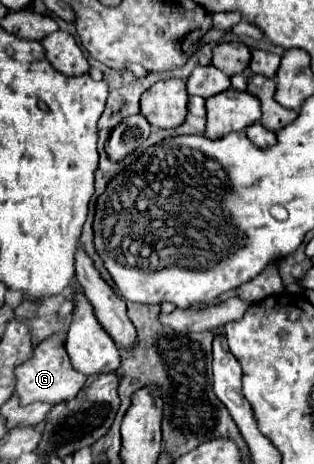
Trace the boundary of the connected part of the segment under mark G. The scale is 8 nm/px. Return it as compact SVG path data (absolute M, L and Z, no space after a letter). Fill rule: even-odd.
M54 333L50 339L44 339L36 349L32 359L16 367L16 393L20 395L20 401L24 405L34 403L34 401L48 401L52 405L72 399L72 395L78 395L80 387L86 383L86 375L80 373L78 369L72 367L70 357L64 347L64 335Z

